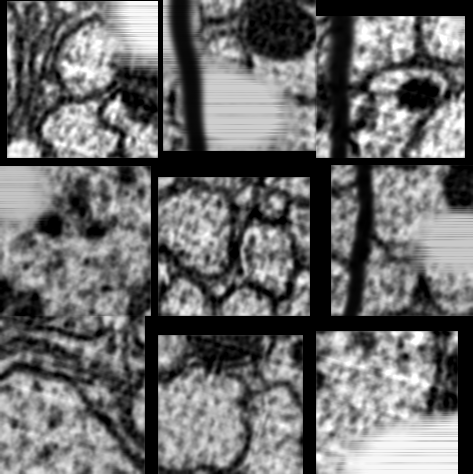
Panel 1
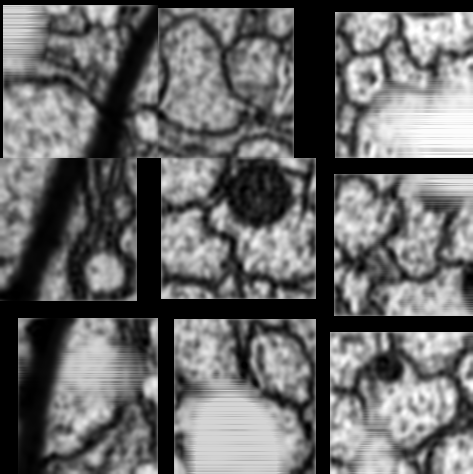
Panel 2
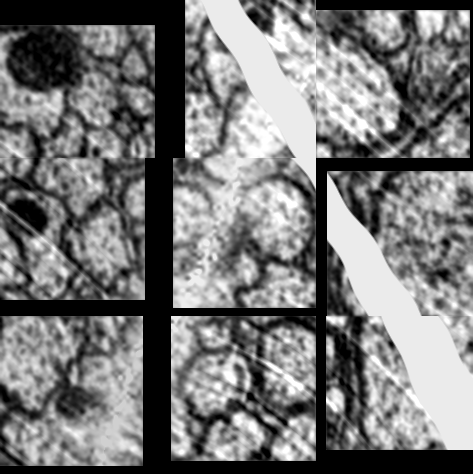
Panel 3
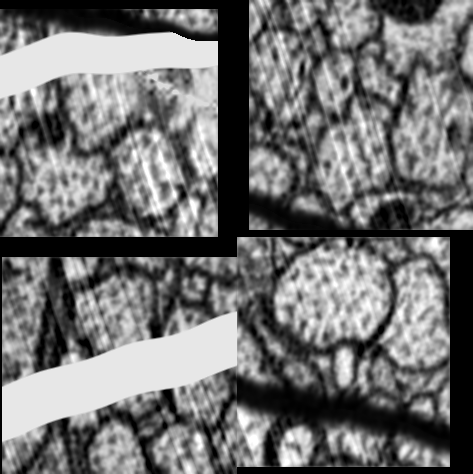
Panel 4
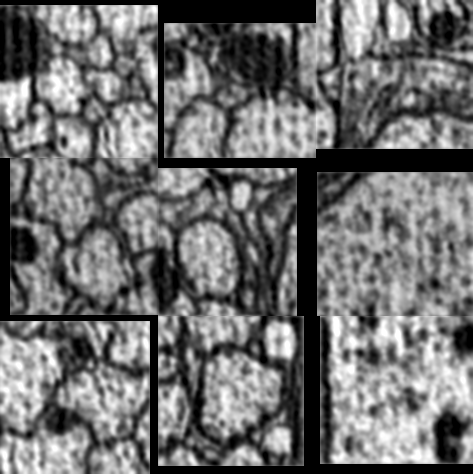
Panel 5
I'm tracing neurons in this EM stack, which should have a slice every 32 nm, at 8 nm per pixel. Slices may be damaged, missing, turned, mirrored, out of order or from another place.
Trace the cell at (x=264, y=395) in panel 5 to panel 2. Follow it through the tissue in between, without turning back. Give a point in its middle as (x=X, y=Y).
(x=196, y=342)

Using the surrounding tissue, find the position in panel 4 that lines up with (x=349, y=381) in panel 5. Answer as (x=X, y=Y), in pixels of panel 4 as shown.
(x=23, y=304)

